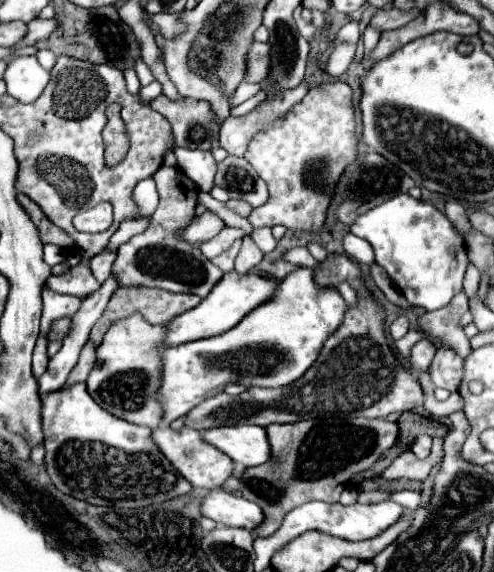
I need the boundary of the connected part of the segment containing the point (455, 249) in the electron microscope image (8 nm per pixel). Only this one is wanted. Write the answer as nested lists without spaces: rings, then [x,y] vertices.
[[[410,194],[392,196],[360,216],[348,230],[372,246],[376,264],[388,272],[390,280],[412,306],[420,306],[426,312],[440,310],[462,292],[464,274],[470,264],[464,238],[432,204],[416,200]]]

